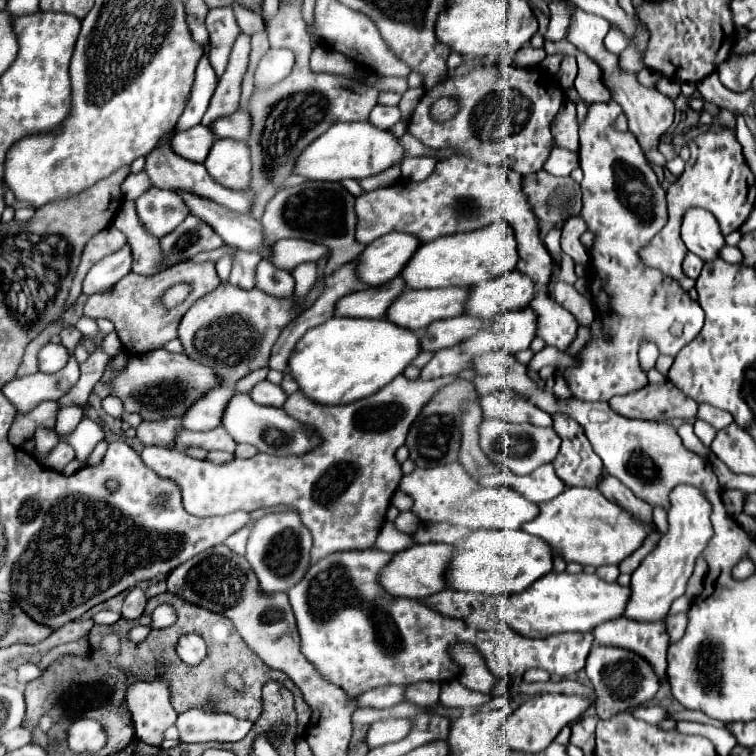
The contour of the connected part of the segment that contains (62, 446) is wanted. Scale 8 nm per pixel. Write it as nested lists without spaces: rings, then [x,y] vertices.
[[[57,443],[57,447],[43,459],[43,465],[55,471],[63,471],[63,467],[75,459],[75,451],[67,443]]]

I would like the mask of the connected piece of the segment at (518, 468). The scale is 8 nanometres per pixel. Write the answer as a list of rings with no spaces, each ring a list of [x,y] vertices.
[[[483,419],[479,425],[479,447],[483,453],[505,467],[509,467],[513,473],[527,475],[535,471],[537,467],[551,463],[559,451],[561,439],[551,427],[537,427],[529,423],[507,423],[501,419]]]

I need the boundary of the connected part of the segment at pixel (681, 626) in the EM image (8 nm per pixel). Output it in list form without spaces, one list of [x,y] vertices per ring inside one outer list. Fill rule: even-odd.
[[[687,611],[667,617],[667,629],[671,633],[671,643],[675,643],[675,641],[679,641],[679,637],[683,637],[685,627],[687,627]]]

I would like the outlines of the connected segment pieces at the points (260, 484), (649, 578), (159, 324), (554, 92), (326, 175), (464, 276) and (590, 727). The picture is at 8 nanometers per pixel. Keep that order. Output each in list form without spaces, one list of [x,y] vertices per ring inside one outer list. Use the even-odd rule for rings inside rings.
[[[405,375],[395,377],[389,385],[385,385],[375,395],[369,395],[361,401],[353,401],[349,405],[319,405],[303,395],[303,391],[295,391],[285,401],[283,409],[293,415],[297,421],[303,421],[317,431],[321,431],[323,445],[313,449],[303,457],[271,457],[265,453],[257,453],[251,459],[233,459],[225,465],[215,465],[211,461],[201,461],[187,457],[179,449],[165,449],[165,447],[145,447],[141,459],[147,467],[151,467],[159,477],[171,479],[181,489],[183,507],[187,513],[197,517],[207,515],[223,516],[223,543],[235,531],[235,513],[239,511],[255,511],[273,505],[293,505],[301,513],[303,525],[313,535],[313,549],[311,549],[311,563],[319,561],[335,551],[349,551],[349,549],[369,549],[373,547],[379,529],[385,523],[385,513],[393,493],[399,487],[403,477],[401,465],[395,461],[395,451],[405,443],[407,429],[411,421],[419,415],[419,409],[427,403],[427,397],[441,389],[443,385],[455,381],[455,377],[439,377],[431,381],[423,379],[407,379]]]
[[[677,485],[669,495],[669,531],[661,535],[659,545],[641,561],[631,577],[631,601],[627,605],[627,615],[637,621],[659,621],[669,613],[671,603],[685,593],[687,581],[693,575],[695,561],[707,547],[713,525],[711,525],[711,503],[699,487]]]
[[[185,261],[183,265],[175,265],[167,271],[161,271],[161,273],[151,275],[151,277],[129,273],[111,291],[89,297],[87,303],[85,303],[85,315],[93,317],[93,319],[108,319],[111,321],[115,326],[115,332],[119,337],[119,341],[121,341],[121,345],[123,345],[123,349],[129,355],[141,355],[141,353],[159,349],[167,341],[175,339],[177,337],[177,327],[179,327],[183,315],[187,313],[187,309],[199,297],[211,293],[219,283],[221,283],[221,279],[215,271],[213,261],[203,261],[203,263]],[[177,283],[191,283],[193,293],[181,305],[177,305],[175,309],[165,309],[159,299],[165,293],[165,289],[169,289],[171,285],[177,285]]]
[[[477,67],[463,77],[451,77],[441,81],[433,89],[427,89],[421,97],[407,131],[431,149],[457,147],[465,149],[475,161],[501,163],[511,167],[519,175],[535,173],[543,169],[551,149],[555,147],[553,135],[549,131],[551,121],[563,105],[563,91],[541,69],[523,67]],[[451,95],[459,99],[461,111],[445,123],[435,123],[429,117],[429,107],[435,99]]]
[[[335,123],[327,133],[315,139],[301,155],[295,167],[295,175],[303,175],[311,181],[343,181],[343,179],[365,179],[371,175],[381,173],[405,157],[405,149],[401,139],[395,137],[391,131],[379,129],[365,123]]]
[[[495,221],[483,229],[445,235],[431,243],[423,243],[401,275],[411,289],[437,289],[451,285],[471,287],[513,271],[517,261],[519,253],[513,227],[507,221]]]
[[[581,717],[571,725],[571,743],[583,749],[583,753],[593,753],[595,749],[595,725],[597,717]]]

